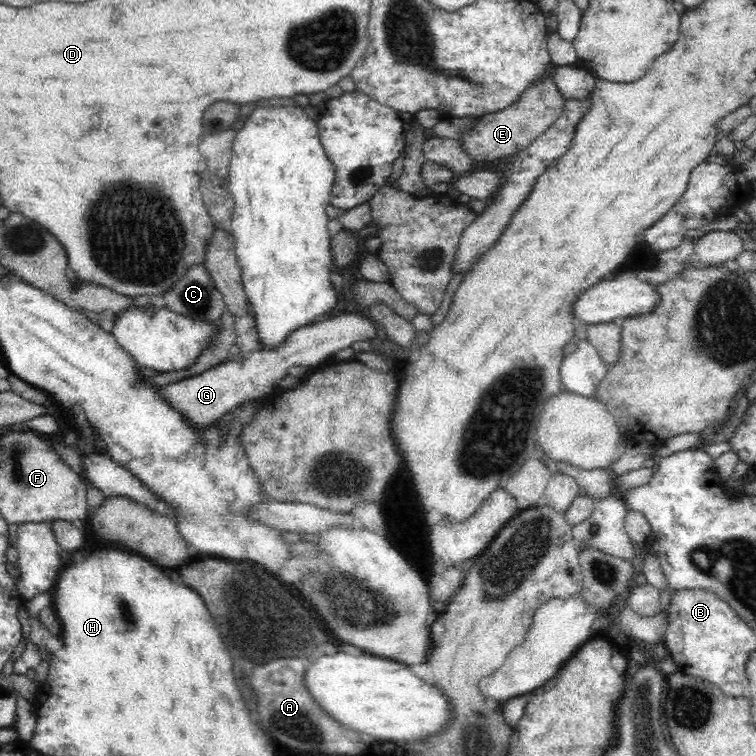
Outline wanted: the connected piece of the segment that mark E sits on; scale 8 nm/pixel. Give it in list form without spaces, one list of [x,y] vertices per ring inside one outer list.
[[[551,63],[546,78],[530,86],[522,98],[500,112],[492,113],[478,117],[476,124],[472,128],[465,130],[462,136],[457,139],[461,149],[475,163],[496,164],[502,158],[510,158],[510,155],[524,150],[534,142],[534,138],[544,134],[547,128],[553,126],[562,115],[565,102],[562,100],[560,93],[556,90],[554,83],[551,81],[551,72],[554,65]]]

